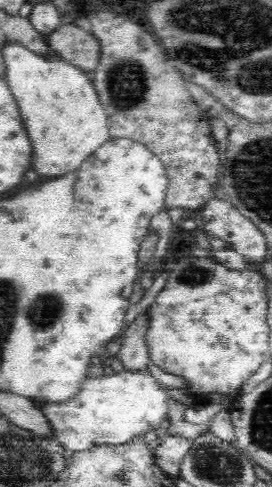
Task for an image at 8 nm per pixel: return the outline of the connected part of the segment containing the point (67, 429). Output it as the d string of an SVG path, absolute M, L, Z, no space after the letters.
M147 370L140 374L119 372L103 376L85 376L67 400L45 400L36 405L51 427L51 434L65 449L80 451L101 443L123 444L150 429L158 429L167 416L167 394Z

